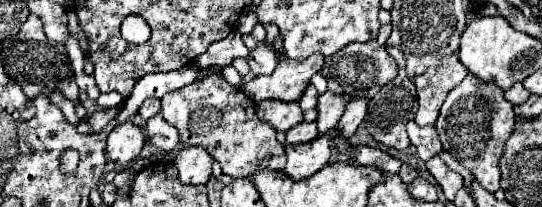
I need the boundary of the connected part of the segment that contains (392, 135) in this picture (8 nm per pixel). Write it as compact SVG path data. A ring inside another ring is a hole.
M388 46L386 48L388 54L392 58L396 58L396 62L400 64L400 74L388 82L380 94L376 94L370 102L368 102L368 116L364 120L366 124L366 130L368 134L376 140L376 142L382 142L384 146L388 148L398 148L398 150L404 150L410 146L410 138L408 138L408 132L406 132L406 122L408 120L414 120L416 116L416 110L418 110L418 96L416 96L416 86L408 80L406 76L406 58L402 56L402 52L398 48L392 48Z

